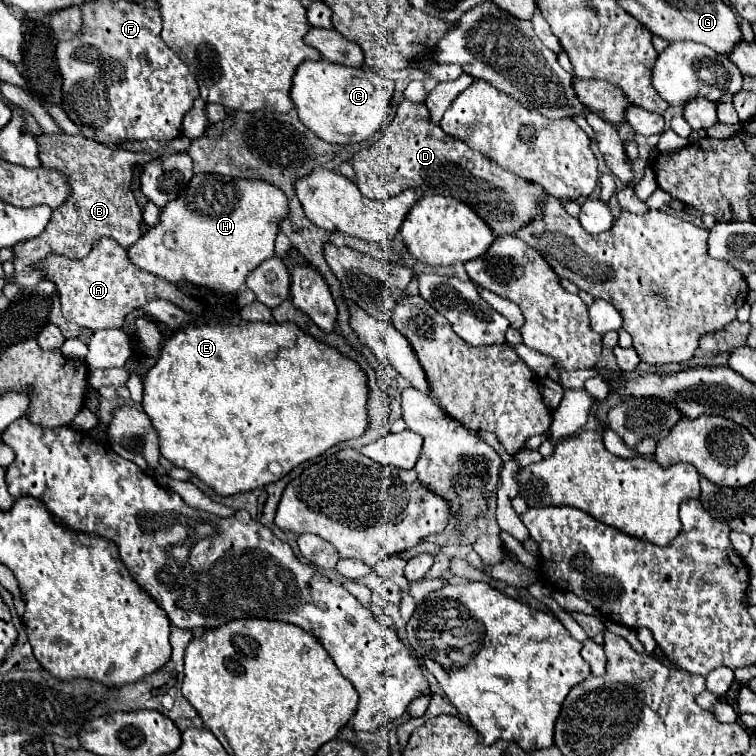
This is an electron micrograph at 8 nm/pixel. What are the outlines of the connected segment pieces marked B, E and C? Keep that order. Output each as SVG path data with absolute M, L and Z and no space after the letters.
M40 135L36 137L40 161L44 169L58 169L64 173L66 183L70 185L70 197L64 205L52 211L52 217L46 229L32 239L16 243L14 249L14 275L8 277L10 283L16 283L22 291L34 291L36 285L46 279L44 271L36 265L44 261L48 255L64 255L70 259L86 257L94 243L102 237L110 237L118 241L122 247L130 247L142 235L142 211L134 199L130 189L132 181L132 165L144 163L148 159L162 157L166 153L185 152L191 140L181 135L168 143L161 152L141 151L128 153L122 149L110 149L94 139L86 139L82 135Z
M236 323L228 327L186 325L180 331L176 331L172 337L168 337L160 347L156 365L144 377L142 409L148 415L154 431L158 433L162 457L166 457L172 465L190 471L200 481L204 481L214 493L226 497L226 495L246 493L246 491L254 491L258 487L270 485L284 477L286 473L290 473L296 465L322 455L330 447L348 439L358 439L368 427L366 401L368 401L368 387L366 387L366 375L362 373L362 369L354 361L344 359L336 349L316 339L310 339L310 335L300 331L300 327L292 323L282 323L282 325L280 323Z
M304 61L294 79L290 97L300 121L326 143L362 143L376 135L392 115L394 81L374 73L372 69L352 69L344 65L320 61Z

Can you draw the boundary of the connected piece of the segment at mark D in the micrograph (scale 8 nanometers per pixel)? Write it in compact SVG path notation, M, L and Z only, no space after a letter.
M402 101L396 117L386 125L382 137L376 143L360 149L352 165L356 169L356 185L370 199L388 199L400 195L404 189L422 189L424 193L442 193L470 203L480 217L492 227L494 235L512 235L522 223L540 215L536 197L544 189L536 183L518 179L500 165L484 159L478 151L472 151L464 141L452 139L438 125L428 119L424 103Z

